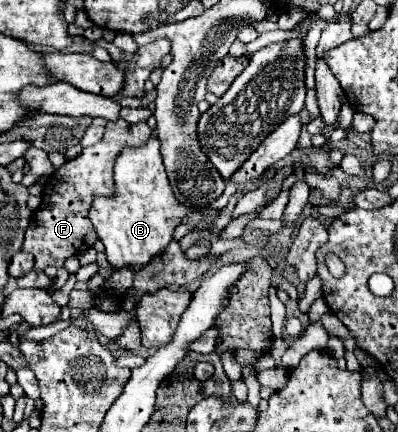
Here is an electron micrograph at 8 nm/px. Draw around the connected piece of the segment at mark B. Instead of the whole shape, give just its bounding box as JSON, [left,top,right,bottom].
[90,136,198,272]

